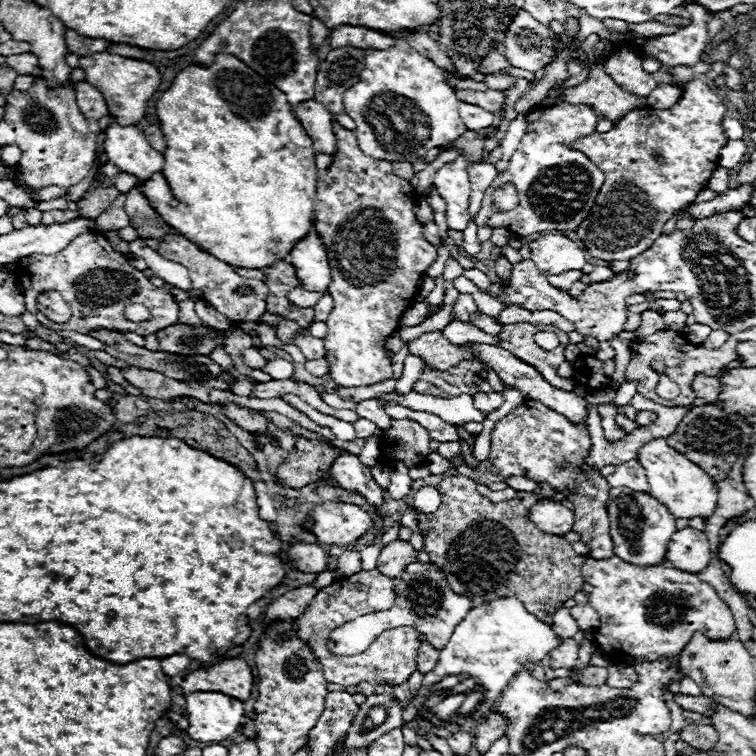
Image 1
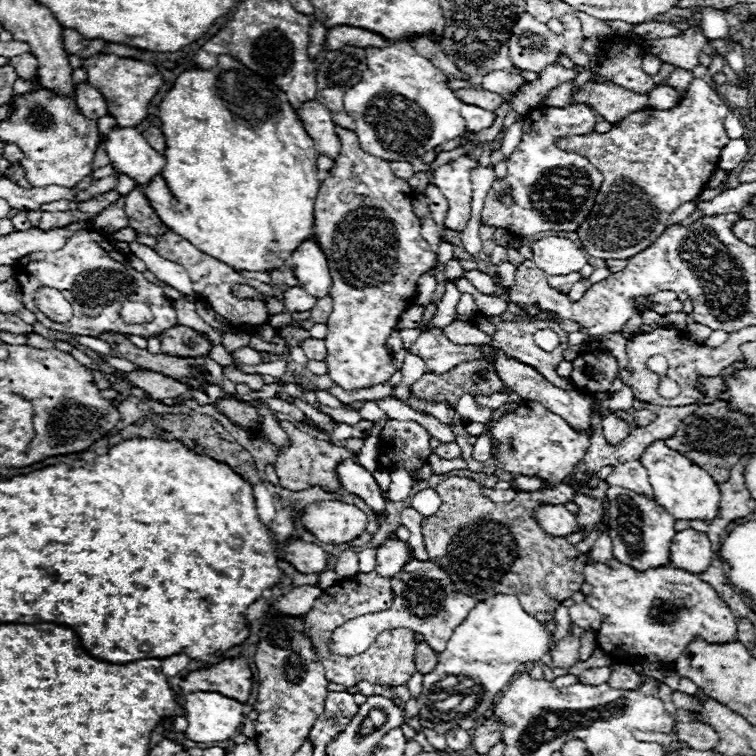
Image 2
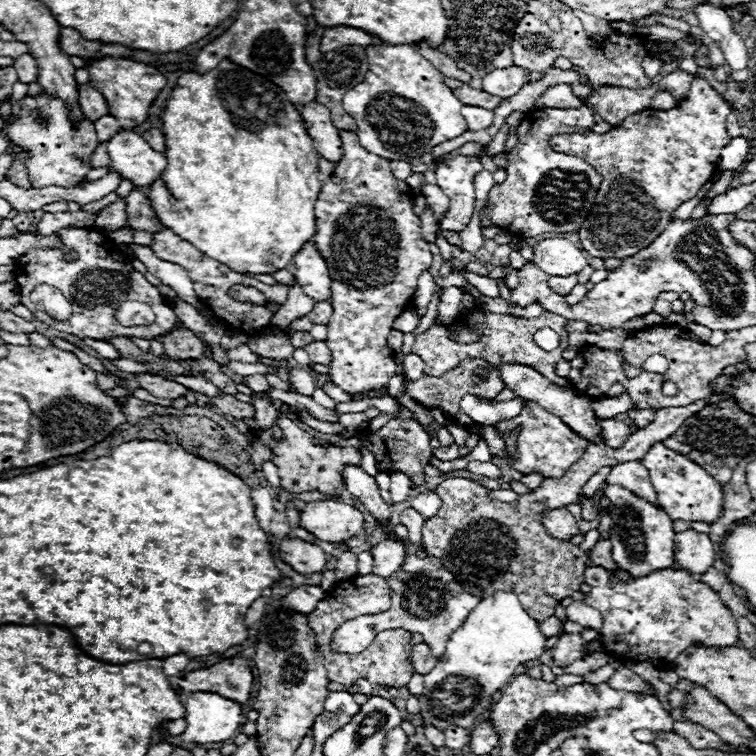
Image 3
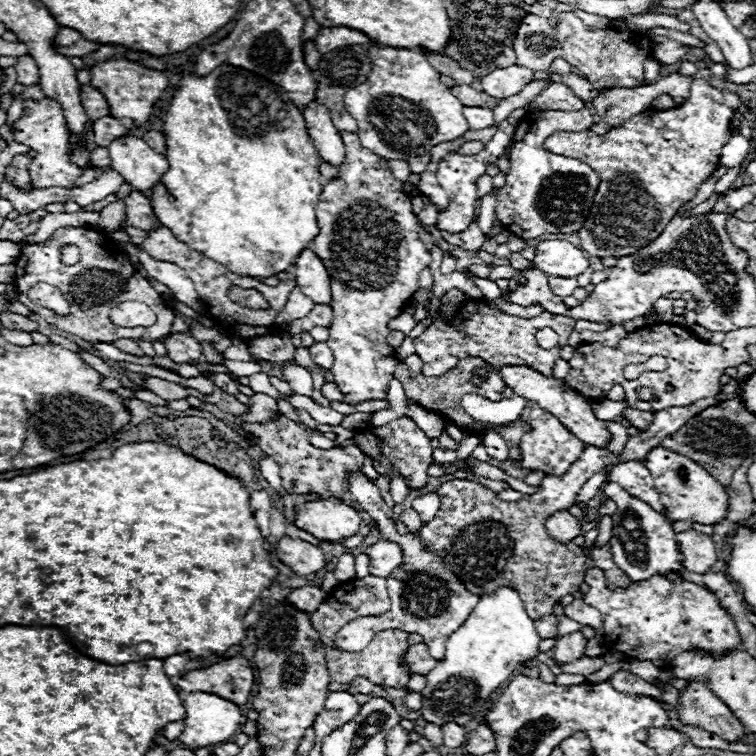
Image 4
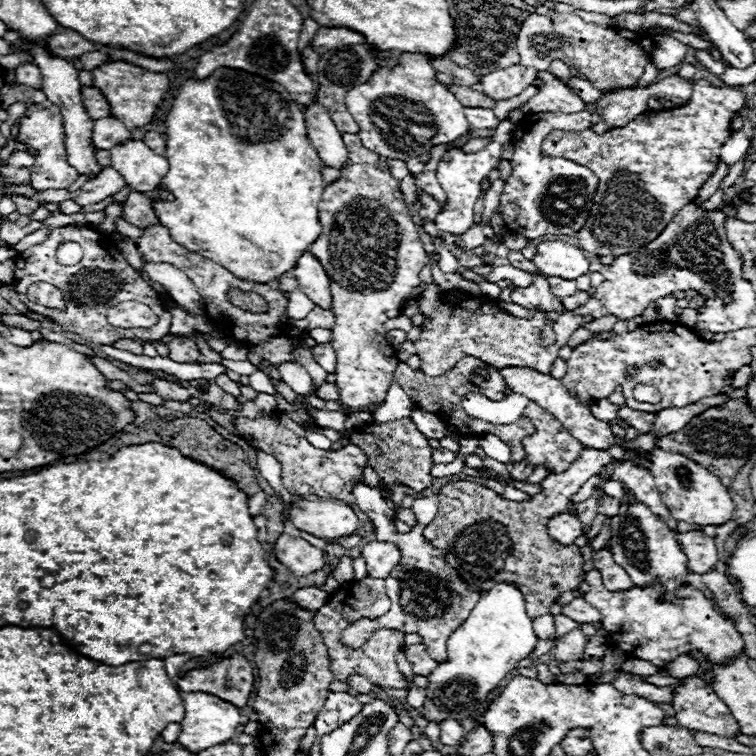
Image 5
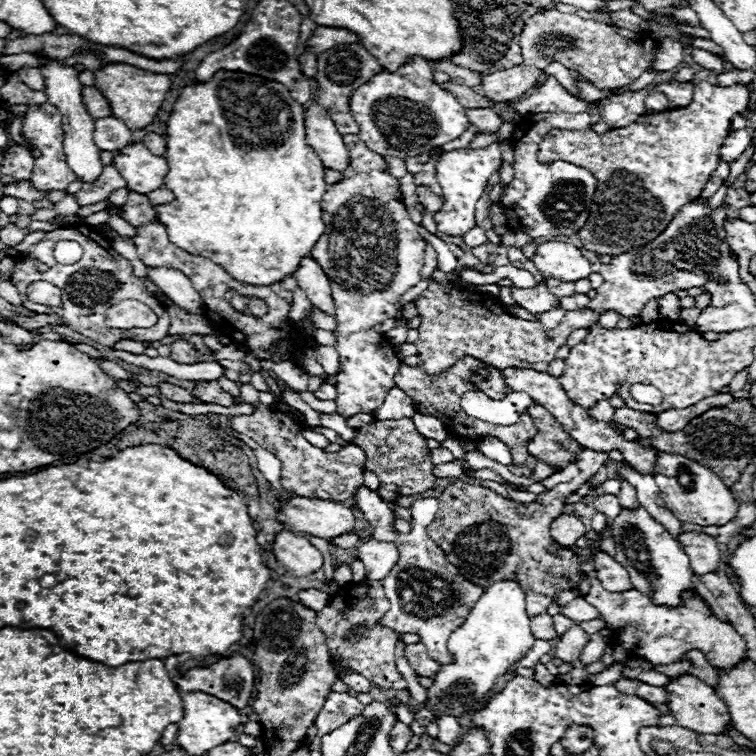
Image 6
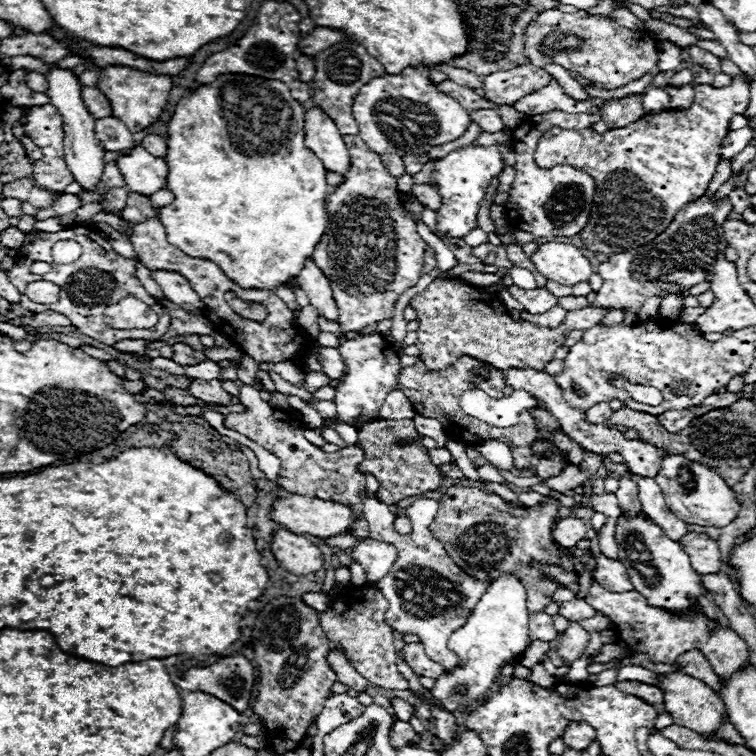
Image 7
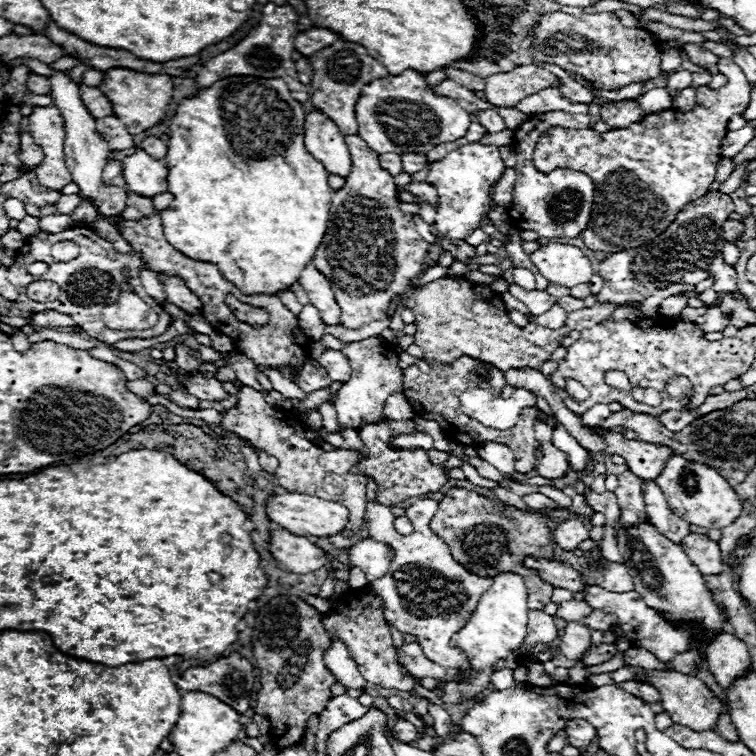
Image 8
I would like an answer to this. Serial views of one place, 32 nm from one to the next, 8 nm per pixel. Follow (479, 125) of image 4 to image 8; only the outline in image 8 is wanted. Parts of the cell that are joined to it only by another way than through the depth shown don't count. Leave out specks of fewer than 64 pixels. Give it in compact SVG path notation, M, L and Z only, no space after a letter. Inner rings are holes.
M496 108L480 110L480 112L478 112L478 120L480 120L480 124L482 124L488 132L502 132L502 130L506 130L506 124L504 124L502 116L496 112Z

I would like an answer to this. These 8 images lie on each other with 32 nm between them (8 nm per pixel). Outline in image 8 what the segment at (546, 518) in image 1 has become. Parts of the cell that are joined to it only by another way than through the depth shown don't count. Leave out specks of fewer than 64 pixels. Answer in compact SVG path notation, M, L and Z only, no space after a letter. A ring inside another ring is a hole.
M566 520L554 530L552 536L554 536L554 542L558 544L558 548L572 552L572 550L578 550L580 542L588 540L588 528L580 520Z

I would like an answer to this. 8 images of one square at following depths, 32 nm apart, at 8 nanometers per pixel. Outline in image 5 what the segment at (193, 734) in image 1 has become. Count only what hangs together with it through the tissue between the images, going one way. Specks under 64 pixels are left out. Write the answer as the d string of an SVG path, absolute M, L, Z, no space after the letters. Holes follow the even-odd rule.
M190 692L190 694L184 694L182 700L184 700L186 714L184 714L184 720L180 722L182 730L180 730L176 742L182 744L192 754L198 754L206 748L224 744L230 738L236 738L238 726L242 726L248 720L246 716L240 714L240 710L234 704L228 704L226 700L220 700L216 696L208 696L206 692Z

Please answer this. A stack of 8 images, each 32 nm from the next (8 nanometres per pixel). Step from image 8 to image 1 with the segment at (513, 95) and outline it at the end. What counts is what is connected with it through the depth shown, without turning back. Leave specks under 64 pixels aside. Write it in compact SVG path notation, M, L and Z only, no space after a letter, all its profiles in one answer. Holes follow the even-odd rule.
M494 72L494 74L486 74L484 76L484 82L488 86L488 90L500 90L500 92L506 92L518 78L514 76L508 76L508 74L502 74L502 72Z

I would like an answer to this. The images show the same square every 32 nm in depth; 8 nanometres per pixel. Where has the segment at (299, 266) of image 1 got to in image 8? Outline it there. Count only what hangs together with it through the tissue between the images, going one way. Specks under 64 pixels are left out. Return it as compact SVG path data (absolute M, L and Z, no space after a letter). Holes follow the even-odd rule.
M308 264L302 270L298 282L304 288L304 292L308 294L310 304L320 310L322 322L330 324L330 326L340 324L340 306L338 306L338 302L334 298L332 286L326 280L326 276L320 274L320 272L316 272L316 268L312 264Z

